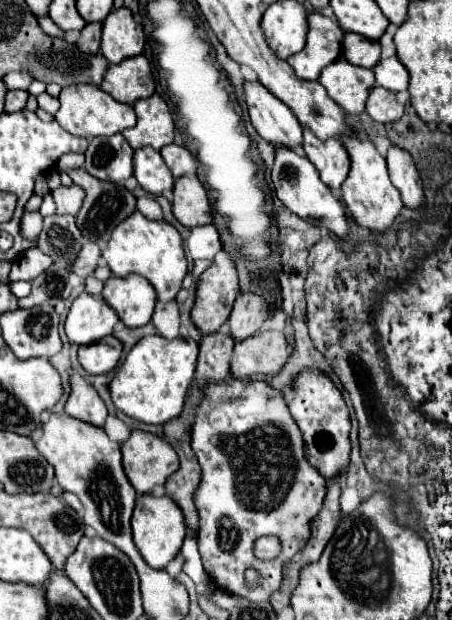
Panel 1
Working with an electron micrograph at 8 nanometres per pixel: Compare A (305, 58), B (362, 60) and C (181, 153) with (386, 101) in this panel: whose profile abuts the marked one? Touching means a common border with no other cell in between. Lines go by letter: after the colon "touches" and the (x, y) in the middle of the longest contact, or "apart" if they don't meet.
A: apart
B: apart
C: apart

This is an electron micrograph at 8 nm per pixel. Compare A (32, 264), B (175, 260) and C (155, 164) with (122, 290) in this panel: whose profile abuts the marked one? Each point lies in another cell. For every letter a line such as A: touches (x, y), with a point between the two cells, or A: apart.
A: apart
B: touches (144, 278)
C: apart

